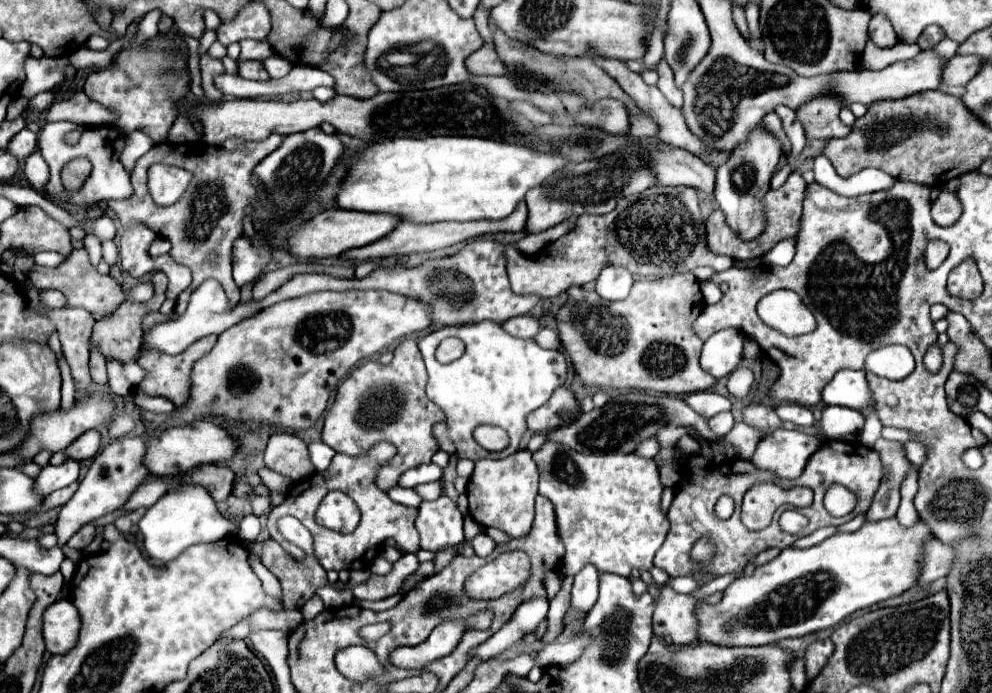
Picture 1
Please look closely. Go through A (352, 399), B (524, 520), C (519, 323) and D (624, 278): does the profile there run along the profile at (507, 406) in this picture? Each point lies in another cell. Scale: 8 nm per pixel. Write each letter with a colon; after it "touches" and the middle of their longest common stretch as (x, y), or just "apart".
A: touches (427, 382)
B: touches (496, 457)
C: touches (511, 334)
D: apart

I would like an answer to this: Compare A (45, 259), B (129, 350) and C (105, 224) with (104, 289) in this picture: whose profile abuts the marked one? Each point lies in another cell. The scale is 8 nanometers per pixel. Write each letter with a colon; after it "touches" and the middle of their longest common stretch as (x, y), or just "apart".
A: touches (49, 266)
B: touches (134, 301)
C: apart

